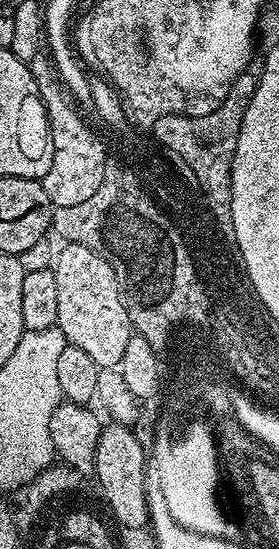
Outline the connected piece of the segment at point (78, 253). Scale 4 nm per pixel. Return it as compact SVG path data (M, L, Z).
M65 244L63 248L54 261L58 279L56 325L64 333L67 344L86 351L86 355L90 355L101 370L108 371L111 365L112 368L119 366L134 336L132 315L122 296L122 281L117 266L109 258L90 251L90 247Z

